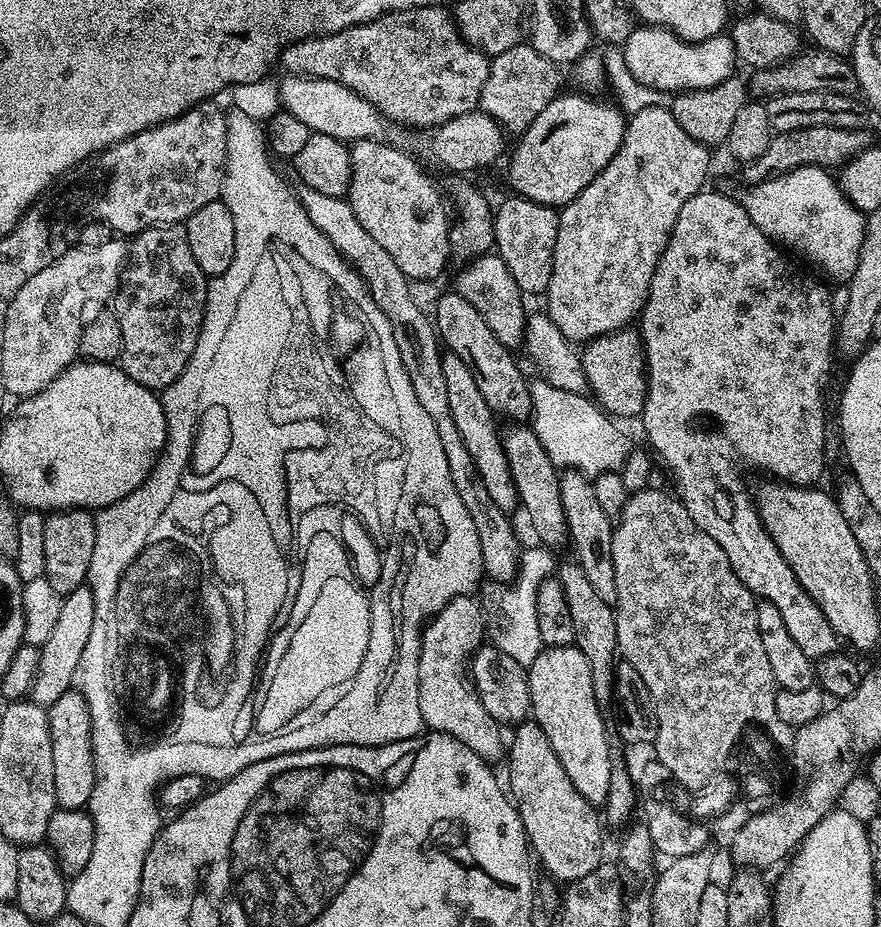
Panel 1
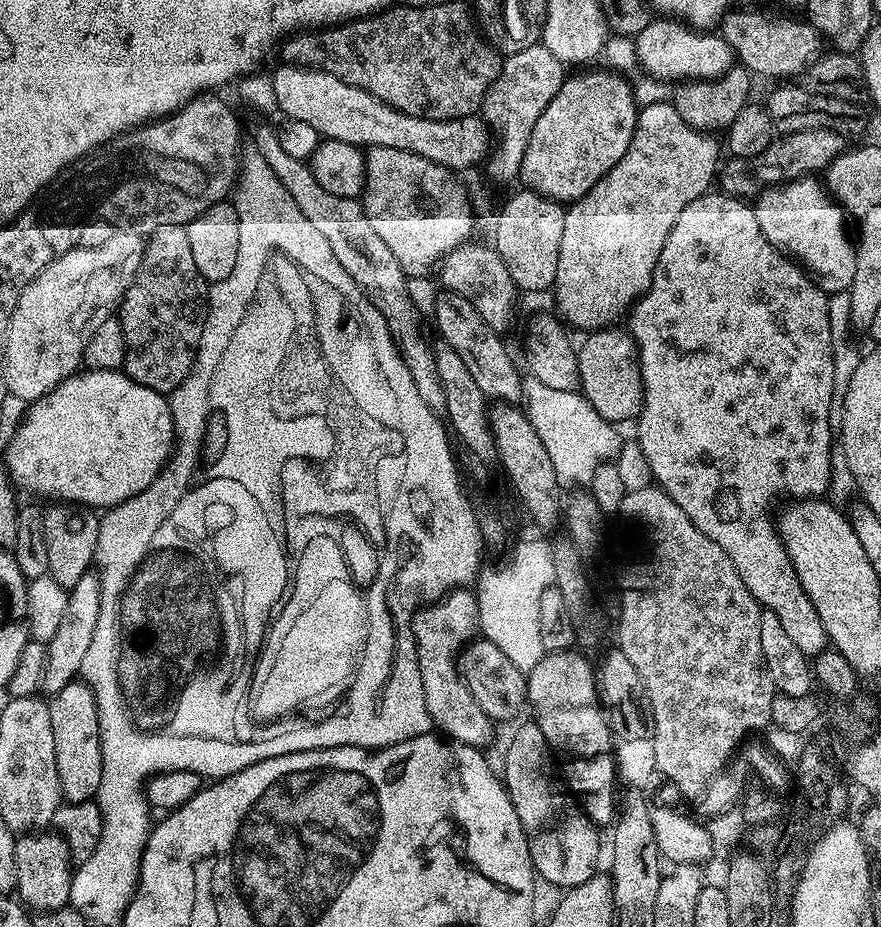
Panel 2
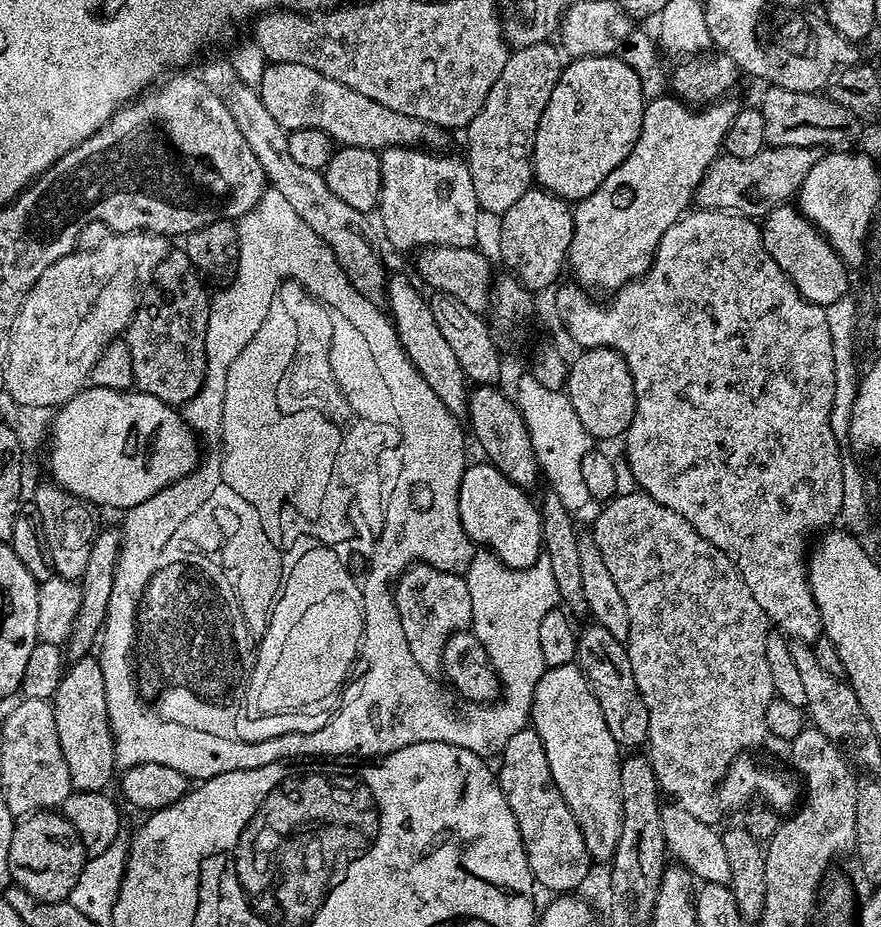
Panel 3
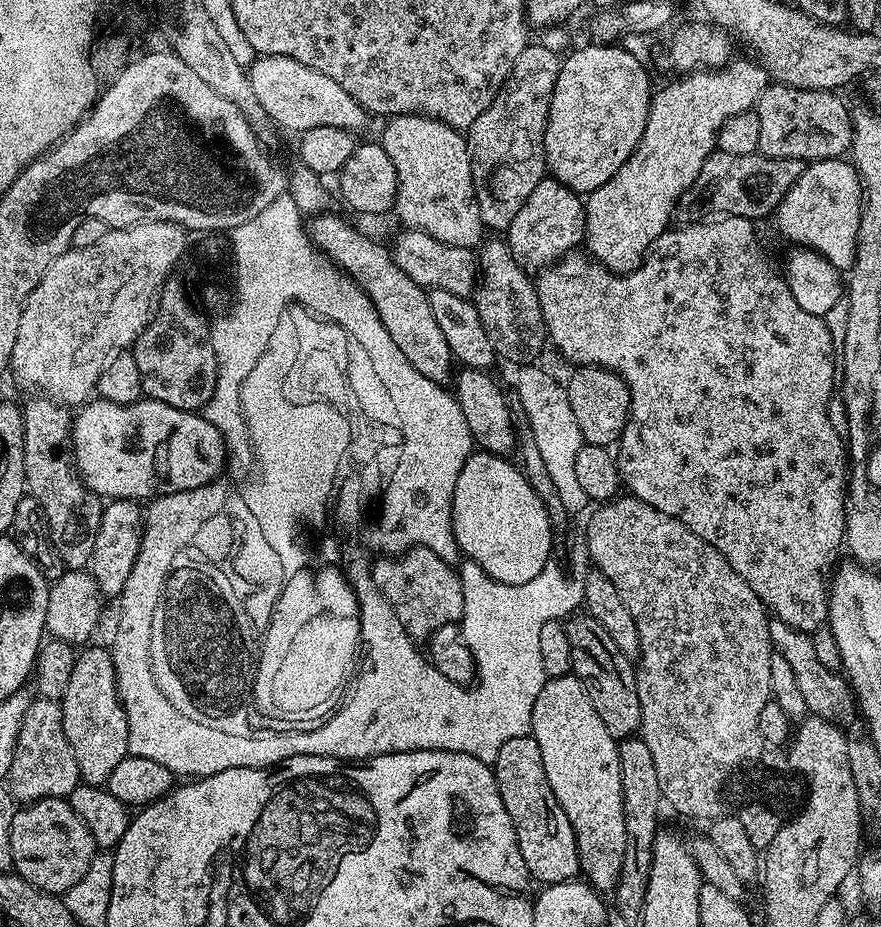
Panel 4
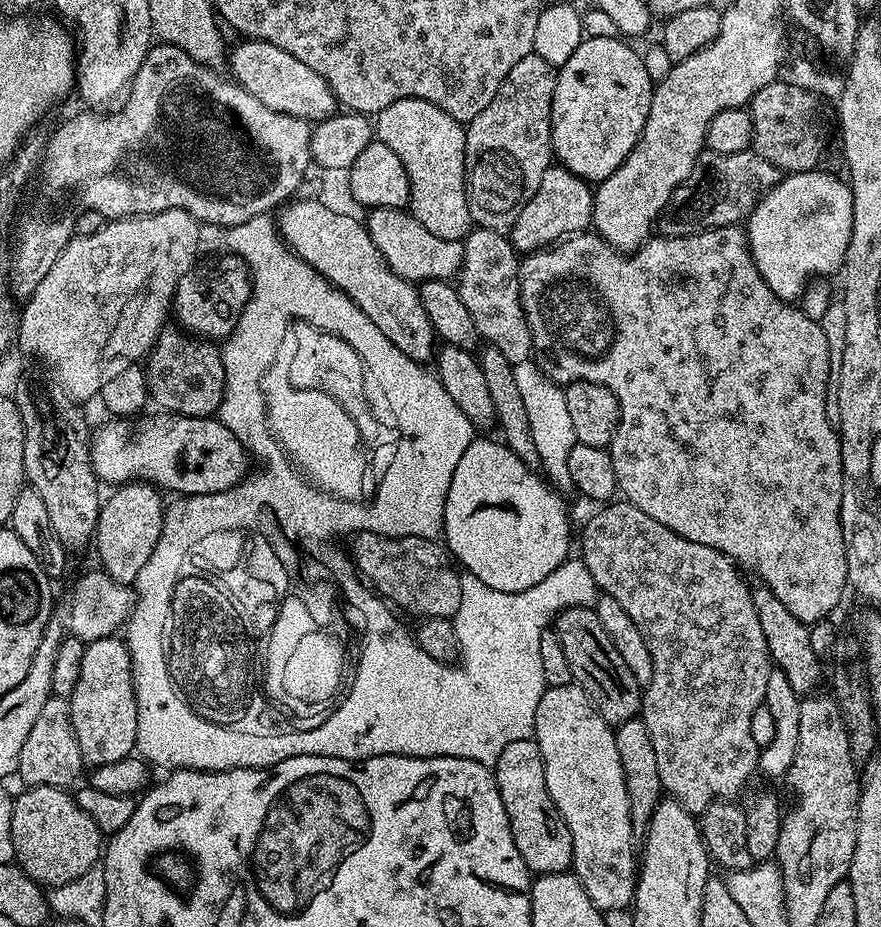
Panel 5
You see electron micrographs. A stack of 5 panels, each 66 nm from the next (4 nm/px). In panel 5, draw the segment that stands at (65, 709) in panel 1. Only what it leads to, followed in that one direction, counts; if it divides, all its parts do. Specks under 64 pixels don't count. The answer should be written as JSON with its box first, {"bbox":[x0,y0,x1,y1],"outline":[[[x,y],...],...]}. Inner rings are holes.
{"bbox":[67,635,138,769],"outline":[[[111,635],[85,643],[78,686],[74,686],[74,694],[67,697],[67,702],[80,757],[89,769],[133,755],[138,734],[138,706],[128,645],[123,639]]]}

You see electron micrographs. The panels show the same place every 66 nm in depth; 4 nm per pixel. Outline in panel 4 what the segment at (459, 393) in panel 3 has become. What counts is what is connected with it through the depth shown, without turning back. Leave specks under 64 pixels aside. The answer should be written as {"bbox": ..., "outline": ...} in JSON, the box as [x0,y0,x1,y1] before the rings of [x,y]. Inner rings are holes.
{"bbox":[307,214,454,385],"outline":[[[316,214],[311,217],[307,230],[312,243],[336,267],[347,272],[368,295],[378,318],[382,318],[382,326],[386,326],[390,338],[394,338],[394,346],[406,354],[406,362],[410,362],[410,366],[414,366],[422,378],[447,385],[454,376],[452,351],[450,346],[446,346],[446,337],[434,318],[434,310],[430,310],[428,292],[397,266],[396,259],[387,247],[383,248],[378,241],[371,240],[366,233],[359,232],[342,217],[332,215]]]}

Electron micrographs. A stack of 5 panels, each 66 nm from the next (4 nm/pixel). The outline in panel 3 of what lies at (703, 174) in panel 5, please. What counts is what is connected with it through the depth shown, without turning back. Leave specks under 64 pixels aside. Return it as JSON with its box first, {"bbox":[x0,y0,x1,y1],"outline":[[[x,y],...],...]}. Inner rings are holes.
{"bbox":[694,146,822,218],"outline":[[[766,146],[754,158],[734,158],[727,154],[716,157],[716,161],[706,170],[702,182],[696,188],[694,204],[697,209],[719,208],[725,212],[739,212],[749,218],[763,218],[769,212],[785,202],[791,201],[799,193],[802,182],[806,182],[806,174],[814,170],[814,162],[822,155],[821,149],[806,146]]]}

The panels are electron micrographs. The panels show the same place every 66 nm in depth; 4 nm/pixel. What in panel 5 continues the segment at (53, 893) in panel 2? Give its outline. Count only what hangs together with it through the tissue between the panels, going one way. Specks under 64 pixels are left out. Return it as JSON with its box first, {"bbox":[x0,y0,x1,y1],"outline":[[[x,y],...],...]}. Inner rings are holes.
{"bbox":[10,786,102,886],"outline":[[[54,786],[25,787],[23,791],[12,801],[10,818],[14,860],[21,870],[41,886],[55,886],[74,882],[74,878],[82,878],[97,867],[102,856],[102,834],[94,826],[94,818],[78,806],[75,795]]]}

